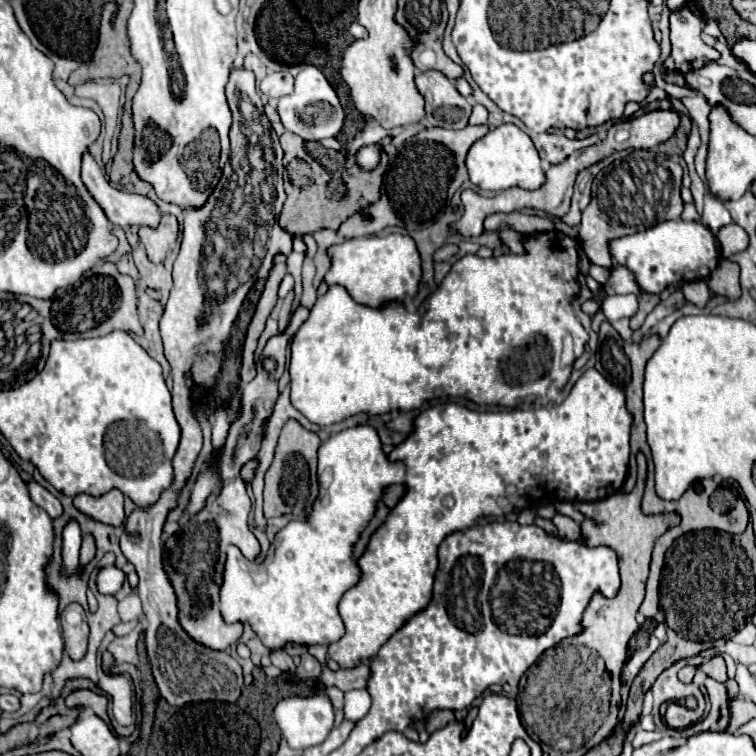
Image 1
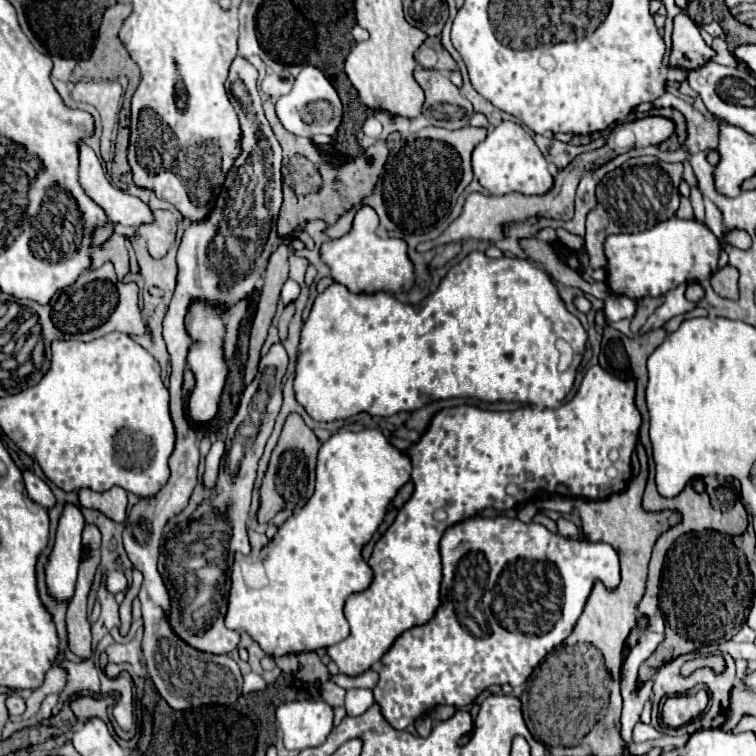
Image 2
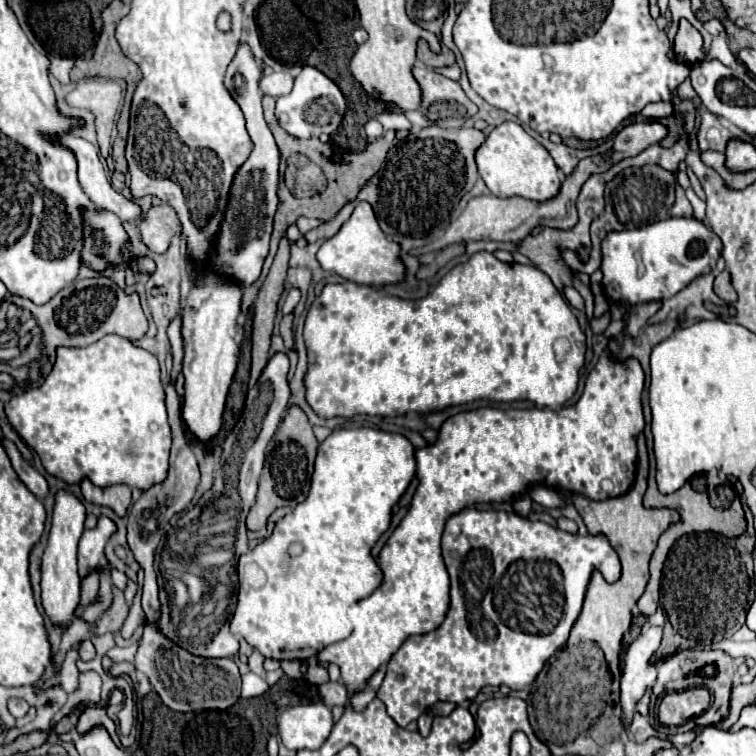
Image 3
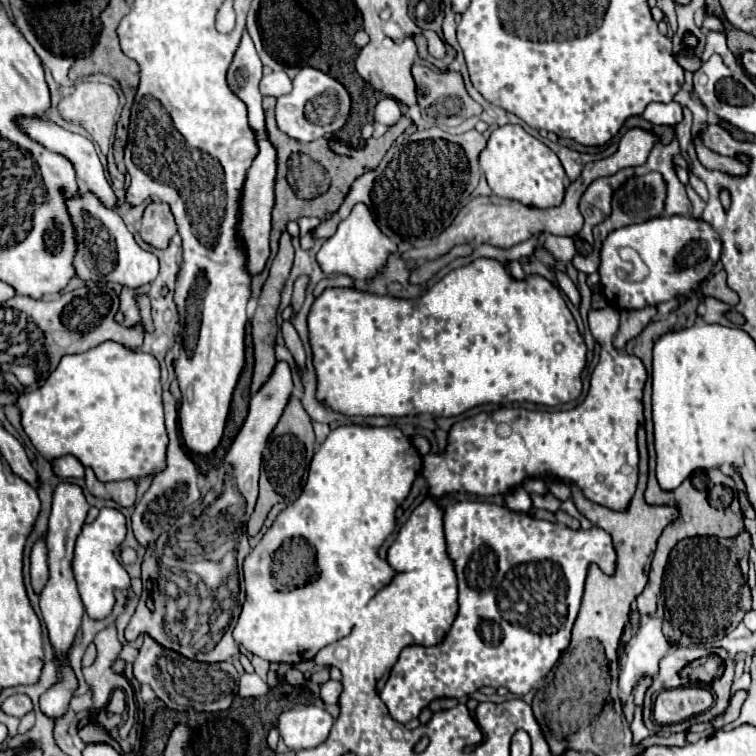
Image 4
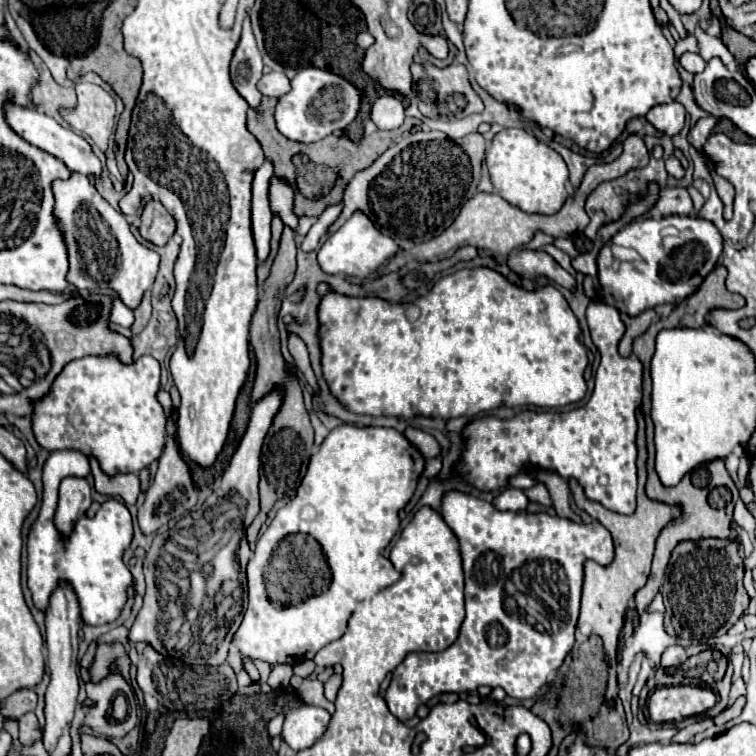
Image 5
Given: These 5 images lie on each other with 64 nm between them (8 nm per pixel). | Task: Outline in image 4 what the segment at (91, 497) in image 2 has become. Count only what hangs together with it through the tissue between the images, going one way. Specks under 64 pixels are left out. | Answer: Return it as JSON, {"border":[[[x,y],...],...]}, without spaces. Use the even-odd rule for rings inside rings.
{"border":[[[88,468],[84,472],[84,480],[86,480],[86,490],[92,496],[104,498],[104,500],[114,500],[120,508],[130,508],[134,506],[136,500],[136,486],[132,480],[122,480],[122,482],[98,482],[94,472]]]}

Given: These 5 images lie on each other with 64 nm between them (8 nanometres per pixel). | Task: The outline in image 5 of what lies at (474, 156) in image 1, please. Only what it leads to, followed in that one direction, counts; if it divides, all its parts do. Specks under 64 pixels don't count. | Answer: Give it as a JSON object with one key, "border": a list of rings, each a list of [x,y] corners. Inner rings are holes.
{"border":[[[504,128],[494,134],[484,162],[490,172],[494,192],[528,214],[554,214],[568,198],[568,168],[562,156],[522,128]]]}

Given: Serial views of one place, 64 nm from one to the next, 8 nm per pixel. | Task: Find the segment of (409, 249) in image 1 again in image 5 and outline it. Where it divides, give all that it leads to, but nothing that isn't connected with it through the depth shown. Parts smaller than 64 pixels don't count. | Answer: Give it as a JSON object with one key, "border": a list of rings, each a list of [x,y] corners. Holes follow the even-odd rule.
{"border":[[[354,212],[346,220],[346,224],[322,244],[322,248],[318,252],[318,262],[326,274],[344,274],[344,276],[366,278],[368,274],[376,272],[388,258],[392,258],[396,254],[396,250],[398,250],[396,242],[392,238],[384,236],[372,224],[372,220],[368,220],[368,216],[364,216],[364,212]]]}

